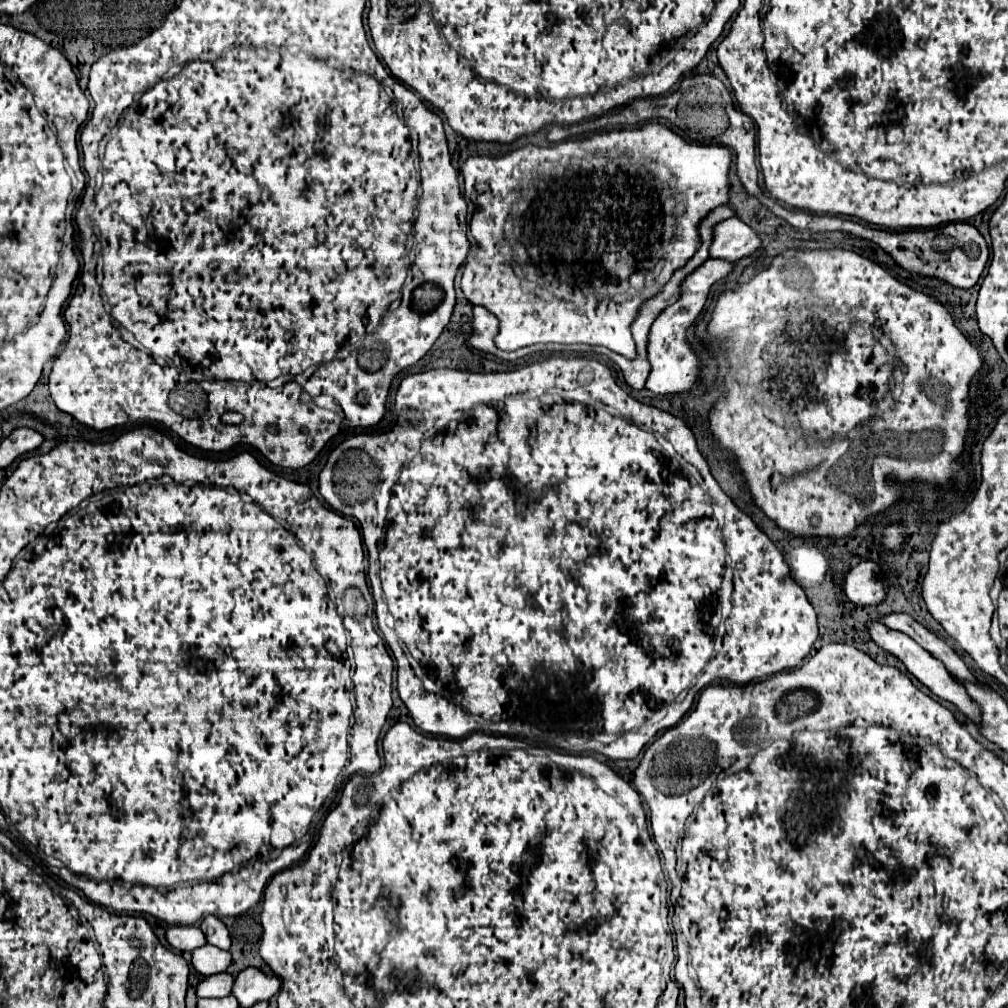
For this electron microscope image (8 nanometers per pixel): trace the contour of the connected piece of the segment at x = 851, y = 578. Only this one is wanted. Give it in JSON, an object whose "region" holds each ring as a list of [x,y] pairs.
{"region":[[[863,561],[845,575],[845,595],[855,605],[879,605],[885,599],[885,589],[879,579],[879,565]]]}

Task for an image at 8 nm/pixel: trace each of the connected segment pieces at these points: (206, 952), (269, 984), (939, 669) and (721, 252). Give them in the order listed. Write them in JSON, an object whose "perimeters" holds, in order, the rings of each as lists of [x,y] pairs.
{"perimeters":[[[[203,945],[199,949],[193,951],[193,967],[197,969],[197,973],[201,975],[217,975],[227,971],[231,963],[231,953],[211,947],[211,945]]],[[[247,967],[237,975],[231,993],[237,997],[239,1007],[251,1007],[259,1001],[269,1001],[275,991],[279,991],[279,979],[275,975],[265,975],[255,967]]],[[[867,621],[865,627],[867,627],[871,639],[873,639],[873,641],[883,649],[883,651],[887,651],[889,655],[901,659],[901,661],[905,663],[907,671],[909,671],[909,673],[911,673],[919,683],[923,683],[923,685],[925,685],[933,695],[937,695],[939,699],[945,699],[945,701],[953,703],[953,705],[955,705],[959,711],[963,711],[969,719],[973,719],[975,723],[979,723],[981,711],[979,711],[977,705],[969,699],[969,695],[965,693],[963,685],[959,685],[957,681],[953,681],[953,677],[949,675],[949,671],[945,669],[945,665],[943,665],[939,659],[933,659],[931,653],[927,653],[921,645],[917,645],[913,639],[909,639],[909,635],[899,633],[899,631],[891,631],[891,629],[885,627],[881,621]]],[[[731,217],[729,221],[721,221],[715,227],[715,241],[711,245],[711,257],[719,257],[719,259],[735,263],[743,257],[755,255],[759,249],[761,249],[759,235],[741,219]]]]}

